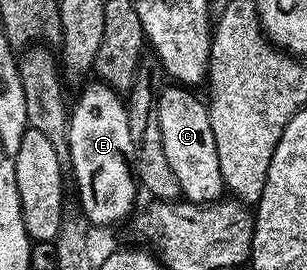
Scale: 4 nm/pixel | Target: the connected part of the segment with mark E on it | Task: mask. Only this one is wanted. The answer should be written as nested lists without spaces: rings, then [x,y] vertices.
[[[92,80],[92,83],[76,98],[76,107],[71,107],[68,116],[68,142],[70,152],[70,174],[76,177],[76,192],[80,196],[78,205],[84,211],[89,223],[96,226],[112,226],[120,222],[128,213],[133,213],[132,205],[138,195],[136,173],[132,167],[134,144],[130,140],[130,120],[125,99],[114,88],[104,82]]]

